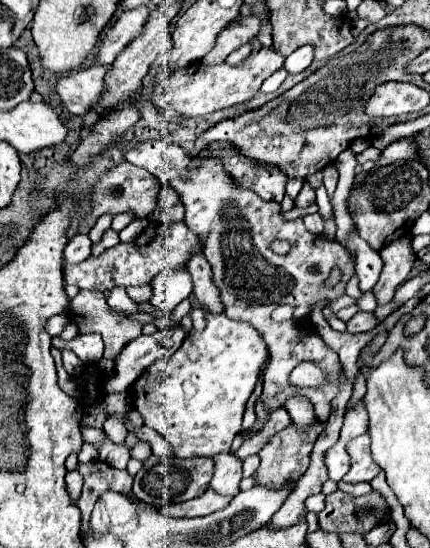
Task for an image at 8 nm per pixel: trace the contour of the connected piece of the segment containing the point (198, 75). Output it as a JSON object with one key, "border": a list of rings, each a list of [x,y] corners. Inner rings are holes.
{"border":[[[252,40],[252,46],[254,46],[252,56],[240,66],[228,66],[226,62],[218,64],[218,66],[204,66],[204,64],[198,62],[198,64],[190,64],[188,68],[180,68],[180,70],[164,68],[156,76],[156,82],[164,90],[172,92],[172,96],[174,96],[172,108],[178,114],[182,114],[184,118],[204,116],[204,114],[210,114],[210,112],[216,112],[216,110],[230,108],[234,104],[246,102],[252,96],[256,96],[256,92],[260,90],[260,84],[272,72],[282,68],[282,64],[284,64],[284,56],[280,56],[274,48],[264,48],[264,46],[260,46],[258,40]]]}

